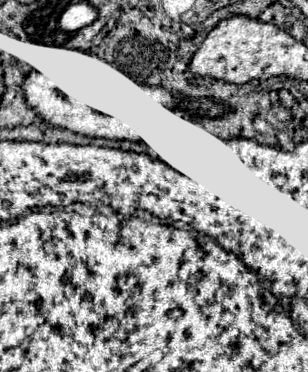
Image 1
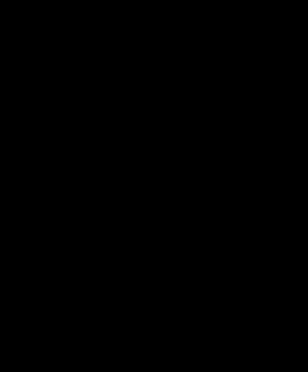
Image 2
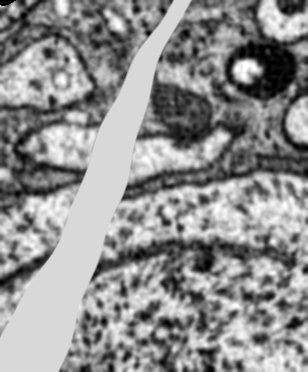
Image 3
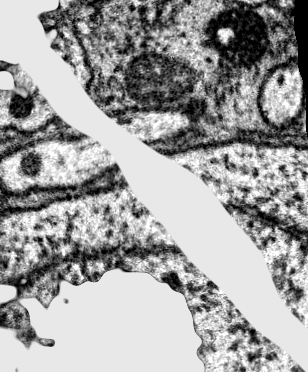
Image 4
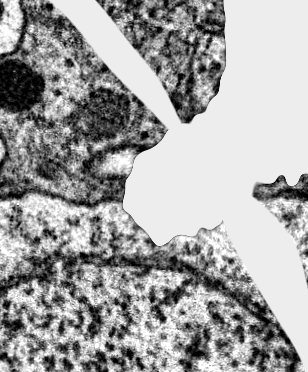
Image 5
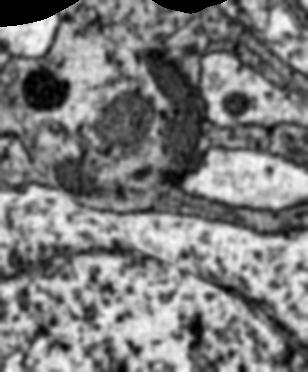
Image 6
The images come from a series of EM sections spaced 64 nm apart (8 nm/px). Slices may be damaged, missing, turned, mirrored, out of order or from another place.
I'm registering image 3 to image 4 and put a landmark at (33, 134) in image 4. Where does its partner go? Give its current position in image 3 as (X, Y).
(50, 113)

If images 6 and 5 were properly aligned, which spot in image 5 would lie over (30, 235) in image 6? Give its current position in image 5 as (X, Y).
(34, 246)

